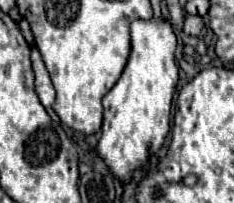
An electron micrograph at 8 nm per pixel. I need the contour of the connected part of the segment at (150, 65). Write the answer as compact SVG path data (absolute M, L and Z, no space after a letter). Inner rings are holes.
M163 19L133 21L131 25L131 55L129 61L113 85L103 97L103 127L97 151L103 157L109 171L121 181L129 183L135 169L141 169L151 155L155 155L167 133L171 99L177 89L179 67L175 65L175 33L173 27Z

